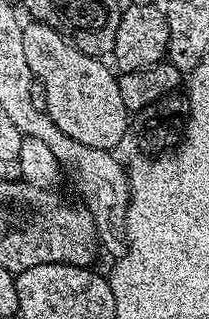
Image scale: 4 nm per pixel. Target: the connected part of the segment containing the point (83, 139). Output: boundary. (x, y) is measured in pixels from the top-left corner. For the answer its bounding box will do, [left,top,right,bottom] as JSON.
[22,21,131,151]

